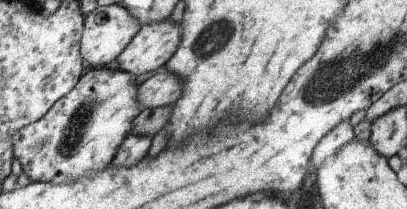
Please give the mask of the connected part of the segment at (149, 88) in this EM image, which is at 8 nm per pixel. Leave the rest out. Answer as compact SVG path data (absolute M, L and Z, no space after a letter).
M156 73L139 85L138 99L143 109L172 105L183 92L183 79L175 73Z

